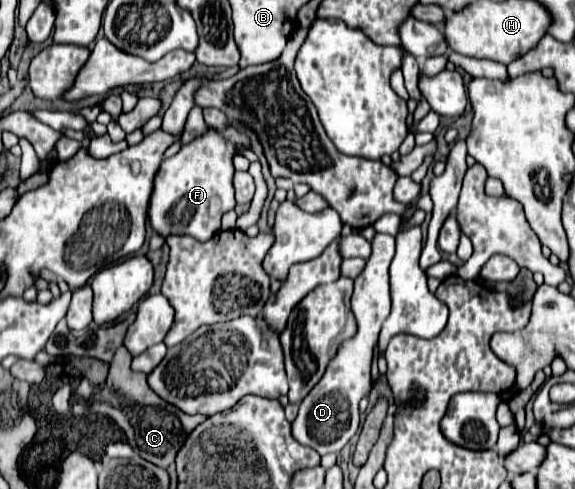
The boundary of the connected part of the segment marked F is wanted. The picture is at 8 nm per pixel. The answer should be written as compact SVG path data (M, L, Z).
M233 126L221 132L209 128L205 136L181 146L173 158L161 162L147 206L147 220L155 234L163 238L175 234L209 240L217 230L221 230L221 216L235 208L231 158L237 144L249 146L247 138L241 136Z

